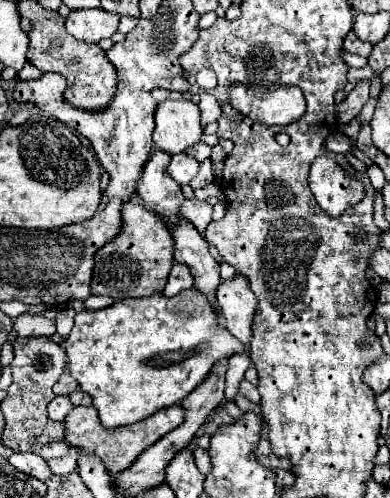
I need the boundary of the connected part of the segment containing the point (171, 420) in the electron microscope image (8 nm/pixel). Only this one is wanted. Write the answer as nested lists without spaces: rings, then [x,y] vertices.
[[[173,404],[173,406],[161,408],[151,418],[145,418],[143,422],[137,422],[135,426],[121,426],[119,430],[103,430],[93,406],[89,406],[89,408],[75,406],[65,418],[65,442],[71,448],[77,448],[81,452],[101,458],[101,462],[107,466],[107,470],[111,474],[117,474],[117,472],[125,470],[145,448],[155,444],[167,432],[175,430],[181,422],[183,422],[183,408],[179,404]]]

